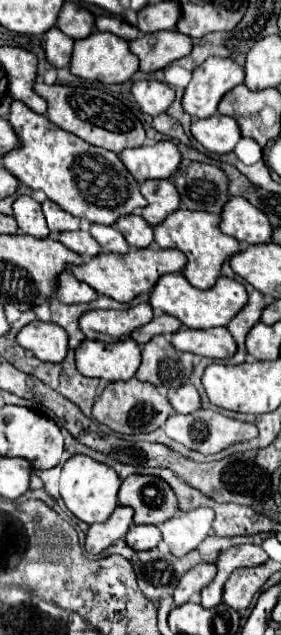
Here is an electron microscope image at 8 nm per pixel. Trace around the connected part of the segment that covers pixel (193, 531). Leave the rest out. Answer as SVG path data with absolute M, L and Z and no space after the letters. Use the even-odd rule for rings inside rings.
M201 506L187 512L177 512L157 528L163 534L163 542L169 546L169 552L173 556L185 556L211 532L213 518L213 510L209 506Z

